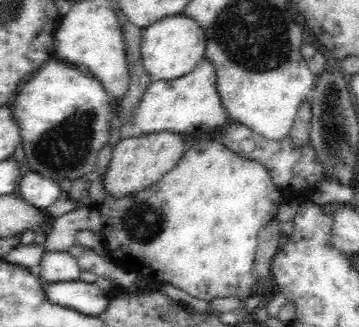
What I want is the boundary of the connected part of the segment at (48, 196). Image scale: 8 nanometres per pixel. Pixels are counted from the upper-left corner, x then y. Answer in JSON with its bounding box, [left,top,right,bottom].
[16,171,62,210]

